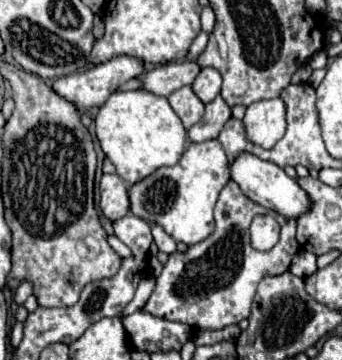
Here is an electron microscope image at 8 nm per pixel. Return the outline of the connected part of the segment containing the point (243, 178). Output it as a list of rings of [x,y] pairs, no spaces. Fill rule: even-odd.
[[[242,153],[234,163],[230,163],[230,173],[232,173],[232,179],[240,185],[242,193],[248,199],[256,201],[258,205],[262,205],[266,209],[272,209],[272,211],[280,213],[286,219],[298,219],[300,215],[310,211],[312,203],[310,203],[308,193],[296,183],[296,179],[288,177],[284,173],[284,169],[280,169],[278,165],[274,165],[270,161],[262,161],[256,155],[250,155],[250,153]]]

